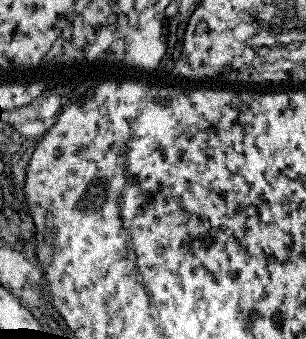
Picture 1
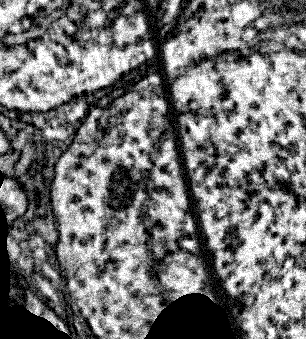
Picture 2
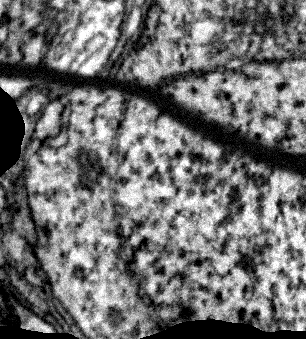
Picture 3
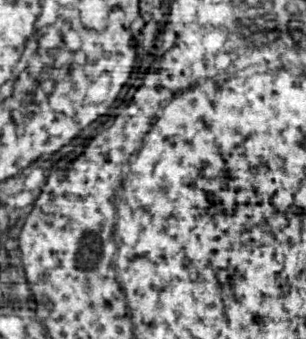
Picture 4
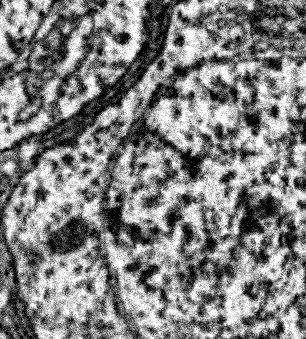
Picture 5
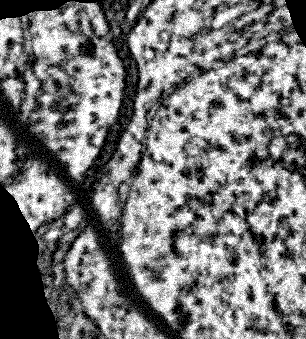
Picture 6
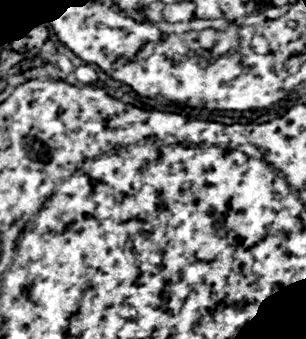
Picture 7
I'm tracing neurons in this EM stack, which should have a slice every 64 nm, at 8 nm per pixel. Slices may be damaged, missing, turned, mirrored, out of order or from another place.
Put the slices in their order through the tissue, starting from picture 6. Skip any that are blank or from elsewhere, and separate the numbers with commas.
6, 7, 5, 1, 4, 2, 3

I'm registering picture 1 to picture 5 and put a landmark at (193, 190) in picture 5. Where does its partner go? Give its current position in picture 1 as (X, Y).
(213, 155)

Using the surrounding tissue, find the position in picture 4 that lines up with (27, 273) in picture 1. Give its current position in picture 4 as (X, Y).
(27, 335)

